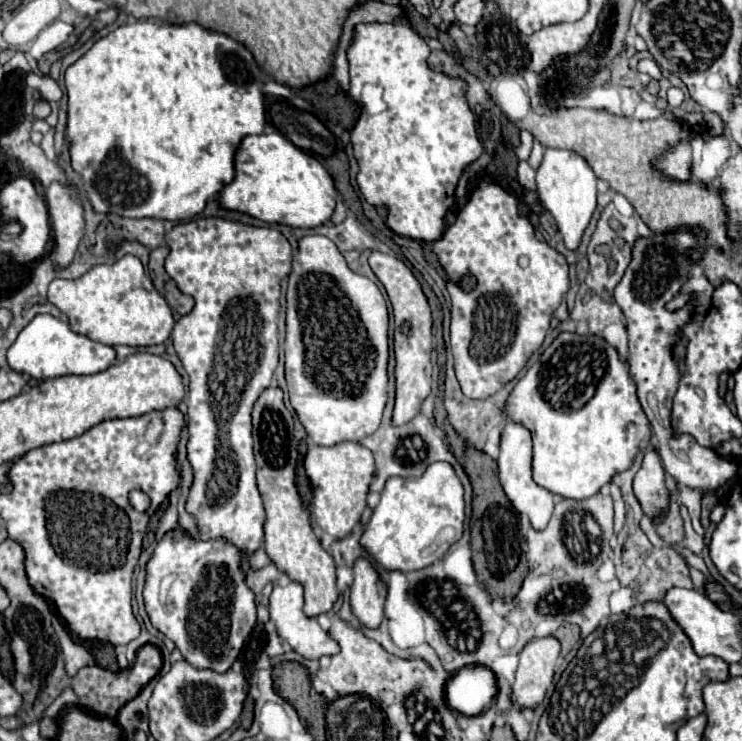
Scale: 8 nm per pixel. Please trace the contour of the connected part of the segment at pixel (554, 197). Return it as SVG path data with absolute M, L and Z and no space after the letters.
M545 148L543 162L537 170L537 192L543 206L553 214L559 234L569 250L575 250L581 242L581 234L587 228L595 204L597 204L597 176L579 156L571 150L559 150L559 148Z

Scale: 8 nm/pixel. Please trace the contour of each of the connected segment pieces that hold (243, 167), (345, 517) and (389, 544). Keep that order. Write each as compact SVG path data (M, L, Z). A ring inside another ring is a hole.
M269 132L247 136L235 154L235 180L221 192L221 206L245 212L269 224L315 228L325 224L335 210L337 188L323 164L291 144L283 134Z
M339 442L335 446L313 444L307 450L303 464L313 484L311 510L317 526L335 540L347 536L361 520L367 506L367 492L375 474L375 458L371 456L371 450L363 448L359 442Z
M447 462L431 464L421 478L391 478L385 484L379 506L367 524L361 544L385 570L421 570L445 556L451 544L461 540L465 522L463 484Z

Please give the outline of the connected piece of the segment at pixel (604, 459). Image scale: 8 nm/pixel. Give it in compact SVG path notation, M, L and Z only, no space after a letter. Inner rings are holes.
M561 332L515 384L505 412L511 420L521 422L533 434L533 480L563 498L585 500L597 494L615 474L629 470L635 456L651 442L651 424L637 400L629 364L621 360L617 348L605 338L593 334L581 336L577 332Z

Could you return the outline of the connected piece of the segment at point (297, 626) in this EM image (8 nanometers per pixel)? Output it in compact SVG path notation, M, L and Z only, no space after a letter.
M287 584L287 586L273 586L273 592L269 596L269 614L277 624L277 632L287 644L299 652L305 658L321 658L321 656L333 656L339 652L339 644L331 640L331 634L325 632L315 618L305 616L303 612L303 586L301 584Z

